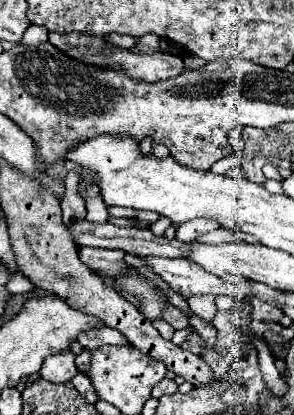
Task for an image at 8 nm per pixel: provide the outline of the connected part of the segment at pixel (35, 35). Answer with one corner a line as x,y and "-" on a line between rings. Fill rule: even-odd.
29,26
29,30
23,34
23,44
41,44
41,42
45,42
47,40
47,28
43,28
43,26

